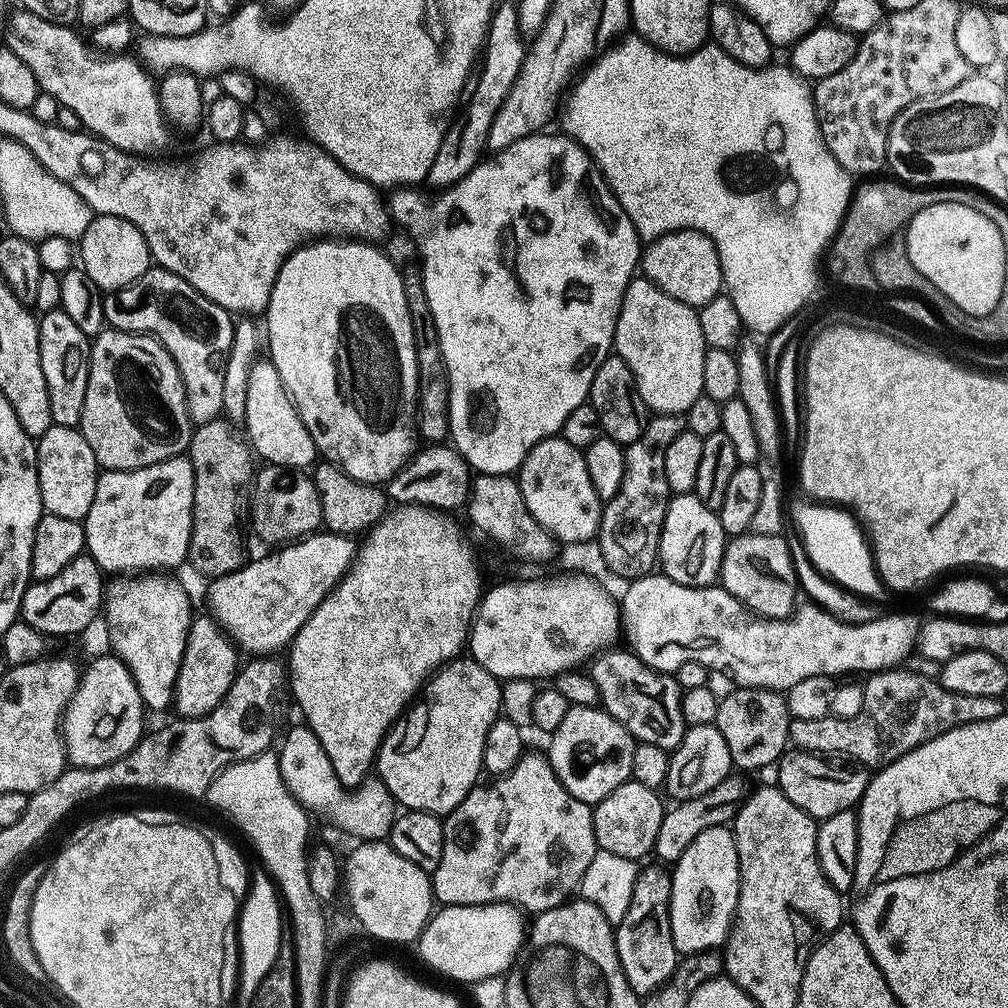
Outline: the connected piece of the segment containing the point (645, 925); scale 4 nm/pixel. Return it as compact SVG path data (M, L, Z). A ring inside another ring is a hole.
M655 863L649 868L641 867L634 882L630 906L626 906L626 918L622 918L622 922L614 928L620 968L636 995L641 998L661 988L671 978L678 963L678 953L670 926L672 873L663 863Z

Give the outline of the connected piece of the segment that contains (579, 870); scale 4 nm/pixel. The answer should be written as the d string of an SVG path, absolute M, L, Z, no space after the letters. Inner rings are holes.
M529 751L521 756L520 761L514 766L514 770L510 770L505 776L493 779L489 788L477 786L471 788L466 794L466 798L462 798L462 802L453 812L447 813L444 820L444 845L442 846L442 858L440 865L435 872L431 873L432 877L432 895L441 905L449 904L499 904L507 902L519 906L525 913L539 914L548 912L551 908L558 908L561 904L569 899L571 892L575 893L580 886L582 874L586 874L586 866L590 866L590 858L594 858L597 852L596 839L594 838L594 822L592 821L592 808L578 798L574 798L574 794L570 794L570 790L566 790L566 786L562 786L562 782L556 777L556 771L553 770L551 764L548 763L547 755Z

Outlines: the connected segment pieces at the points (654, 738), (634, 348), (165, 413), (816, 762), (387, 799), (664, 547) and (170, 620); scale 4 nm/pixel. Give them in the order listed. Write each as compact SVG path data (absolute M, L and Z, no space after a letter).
M616 651L603 653L590 666L590 675L600 691L603 707L632 735L633 740L675 750L686 731L680 685L671 675L647 668L635 651Z
M634 278L626 286L622 306L616 323L615 355L621 356L630 366L638 394L648 408L649 413L662 416L680 416L688 411L694 398L702 395L702 358L705 350L702 338L702 326L697 309L670 298L663 290L643 278Z
M101 331L90 344L86 402L82 406L79 429L86 442L90 442L97 465L109 472L129 472L187 453L194 425L188 417L184 383L174 358L150 336L138 332Z
M799 750L785 751L775 769L780 791L806 815L817 821L830 818L839 812L855 809L868 789L869 769L835 754L817 754Z
M298 724L289 730L281 748L278 748L277 760L284 785L313 817L329 819L338 829L364 842L376 842L391 833L398 808L385 784L377 775L370 774L358 787L345 787L334 774L333 764L322 750L317 736L307 725Z
M676 494L668 501L666 518L662 522L658 564L663 575L669 576L674 582L691 588L706 588L717 583L720 574L720 563L724 557L726 537L722 530L719 515L711 512L694 494Z
M128 574L123 578L107 581L102 601L102 620L108 623L108 640L112 643L111 651L119 656L126 667L132 671L138 694L144 700L145 709L160 712L171 705L176 690L176 679L186 650L186 638L194 619L192 604L188 601L188 592L168 574Z

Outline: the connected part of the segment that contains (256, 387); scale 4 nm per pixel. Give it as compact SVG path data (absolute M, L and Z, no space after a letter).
M270 358L263 359L254 359L248 370L246 414L242 425L243 431L248 431L247 443L259 459L261 456L265 460L265 465L297 470L311 469L318 460L314 438L310 438L310 430L306 430L274 362Z

